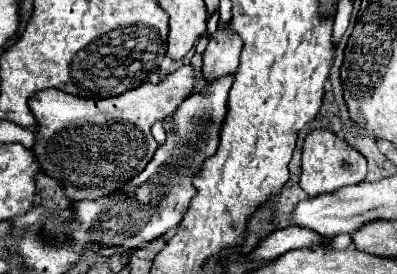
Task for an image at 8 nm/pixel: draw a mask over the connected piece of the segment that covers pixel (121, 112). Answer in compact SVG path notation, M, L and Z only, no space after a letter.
M182 66L160 84L142 84L128 94L106 100L76 98L62 90L40 90L30 98L30 110L38 120L32 152L44 172L64 172L64 192L72 202L114 192L152 160L158 148L150 134L152 124L172 114L192 86L192 68Z

